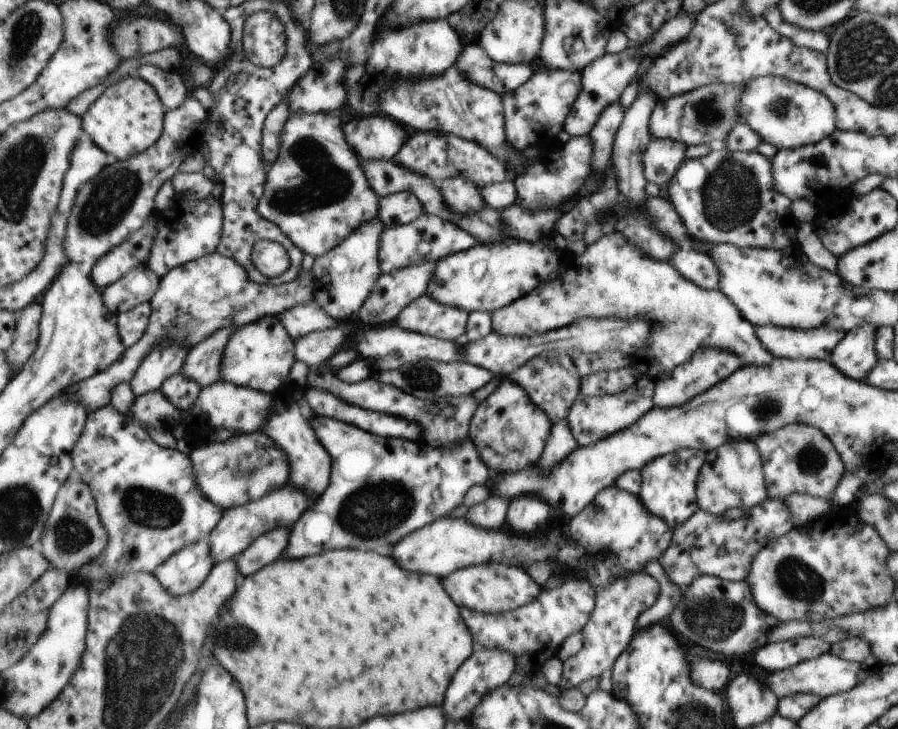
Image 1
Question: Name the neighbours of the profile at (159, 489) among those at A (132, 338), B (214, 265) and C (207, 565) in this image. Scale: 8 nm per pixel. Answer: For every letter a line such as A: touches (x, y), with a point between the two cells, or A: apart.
A: apart
B: touches (100, 408)
C: touches (178, 551)

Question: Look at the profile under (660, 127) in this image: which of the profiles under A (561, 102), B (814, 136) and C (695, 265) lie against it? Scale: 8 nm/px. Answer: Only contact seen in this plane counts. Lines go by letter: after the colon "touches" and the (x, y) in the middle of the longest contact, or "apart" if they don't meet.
A: apart
B: touches (740, 101)
C: apart

